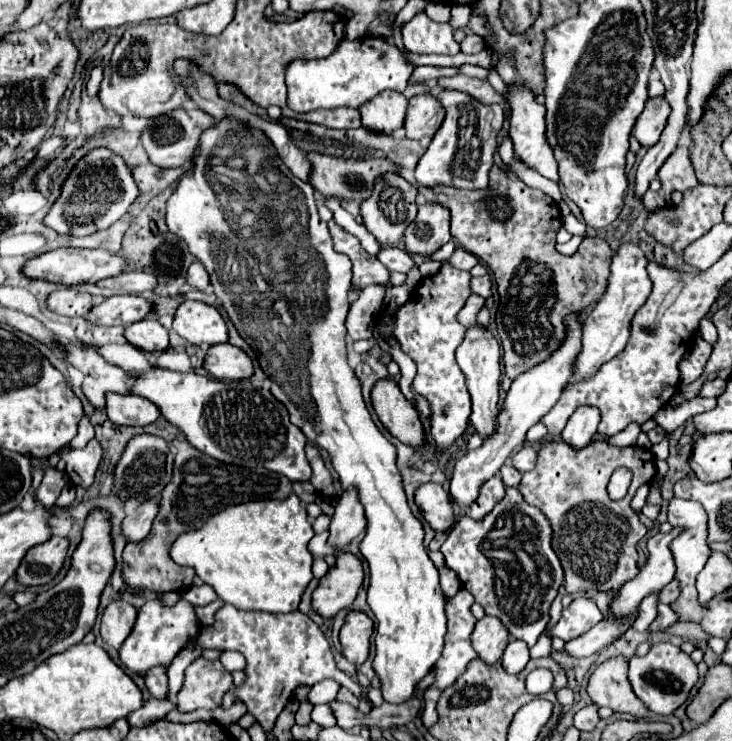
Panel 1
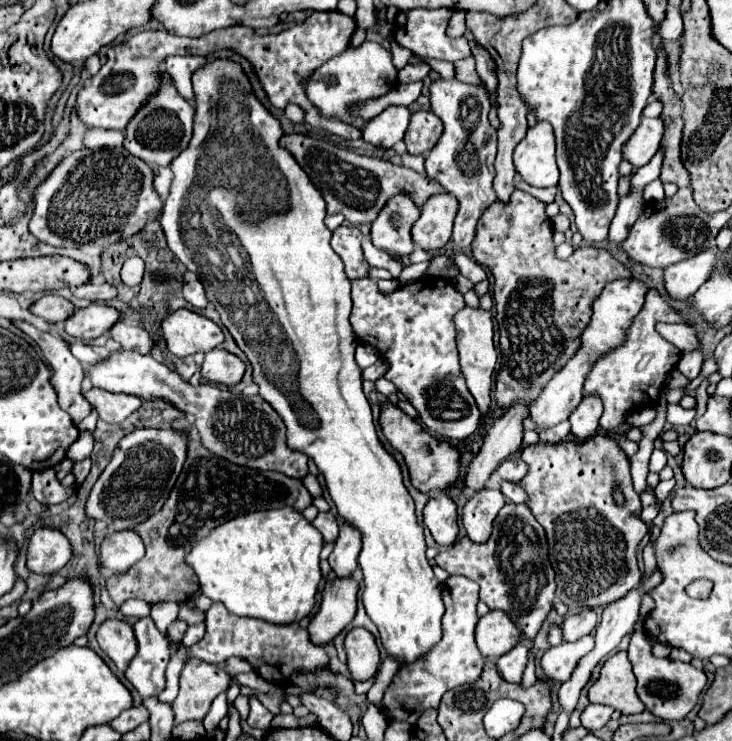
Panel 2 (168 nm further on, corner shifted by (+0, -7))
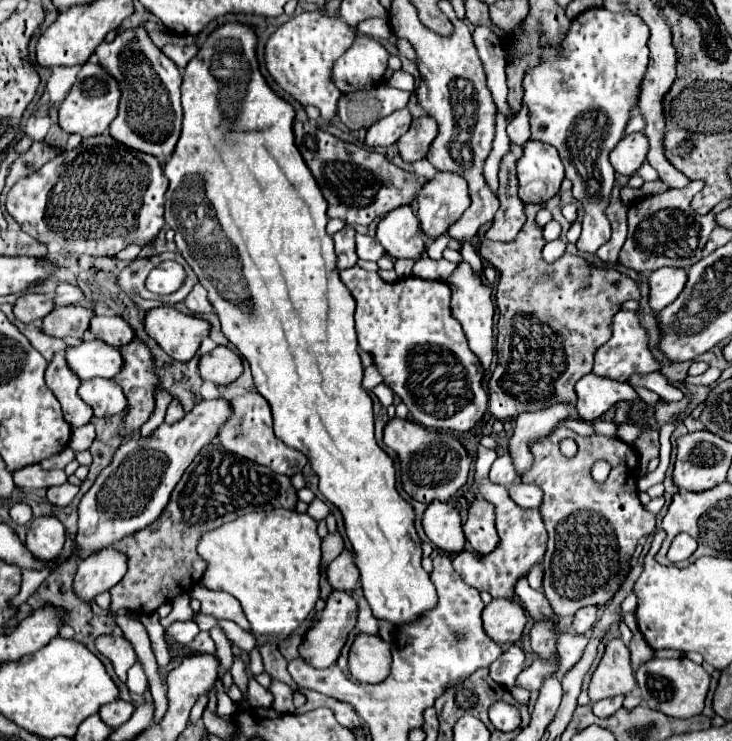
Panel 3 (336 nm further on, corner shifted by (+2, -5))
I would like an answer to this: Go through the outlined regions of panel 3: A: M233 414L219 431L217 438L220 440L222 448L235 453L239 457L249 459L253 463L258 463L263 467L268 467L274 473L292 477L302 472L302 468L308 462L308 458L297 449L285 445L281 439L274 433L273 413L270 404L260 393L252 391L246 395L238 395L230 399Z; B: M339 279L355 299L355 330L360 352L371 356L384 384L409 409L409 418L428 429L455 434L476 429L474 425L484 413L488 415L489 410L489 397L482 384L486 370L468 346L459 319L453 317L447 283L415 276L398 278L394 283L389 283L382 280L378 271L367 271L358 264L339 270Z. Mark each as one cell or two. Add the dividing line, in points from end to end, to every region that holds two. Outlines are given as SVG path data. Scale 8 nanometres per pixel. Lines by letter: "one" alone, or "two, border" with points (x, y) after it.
A: one
B: one

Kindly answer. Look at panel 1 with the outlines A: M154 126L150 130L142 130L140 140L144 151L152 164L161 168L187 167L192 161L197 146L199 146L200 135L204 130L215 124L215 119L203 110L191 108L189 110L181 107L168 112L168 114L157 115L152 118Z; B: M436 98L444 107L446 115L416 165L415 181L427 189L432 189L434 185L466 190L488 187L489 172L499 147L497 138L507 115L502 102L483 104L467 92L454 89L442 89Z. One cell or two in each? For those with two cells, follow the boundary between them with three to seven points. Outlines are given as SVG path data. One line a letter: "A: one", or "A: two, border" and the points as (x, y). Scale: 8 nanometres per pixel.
A: one
B: one

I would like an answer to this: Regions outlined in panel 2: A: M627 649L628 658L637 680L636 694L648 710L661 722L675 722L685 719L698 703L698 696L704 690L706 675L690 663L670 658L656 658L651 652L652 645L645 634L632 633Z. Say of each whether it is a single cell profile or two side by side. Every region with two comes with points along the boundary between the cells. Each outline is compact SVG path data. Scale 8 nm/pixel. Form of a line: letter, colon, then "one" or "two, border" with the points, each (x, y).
A: one

